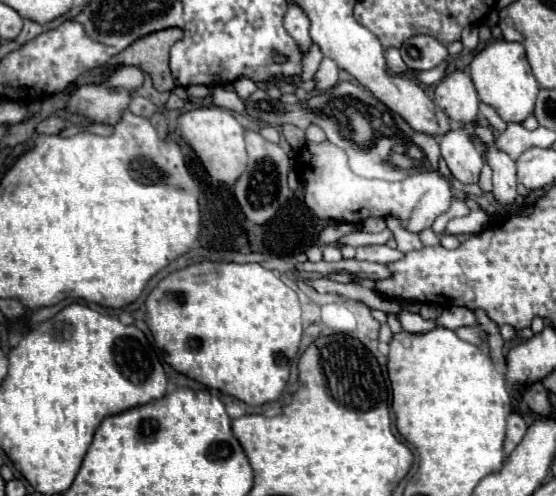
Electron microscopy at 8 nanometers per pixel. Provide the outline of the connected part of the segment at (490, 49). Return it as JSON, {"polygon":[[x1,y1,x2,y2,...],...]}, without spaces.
{"polygon":[[494,40,488,46,484,46,470,64,470,76,478,90,480,100,490,104,500,114,502,120,522,122,526,116,532,114,540,86,532,74,532,68,526,60,524,46,520,42]]}

